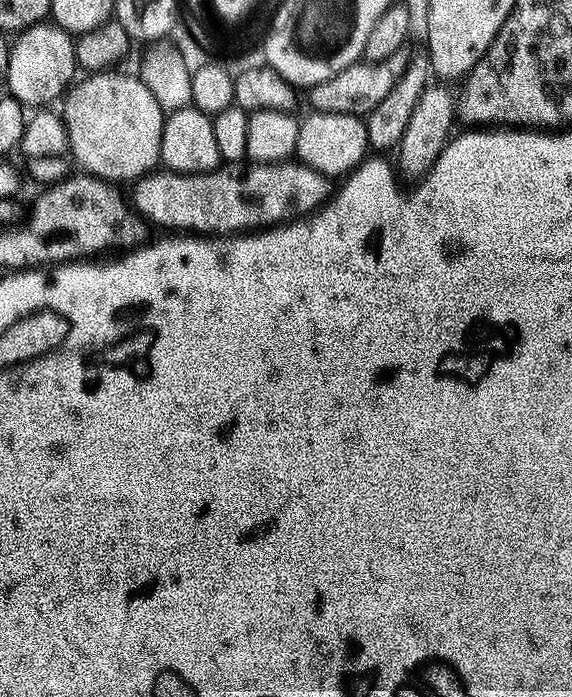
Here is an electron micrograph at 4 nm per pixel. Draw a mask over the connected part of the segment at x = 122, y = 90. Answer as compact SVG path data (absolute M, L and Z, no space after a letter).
M120 70L97 72L85 75L83 78L85 80L81 79L62 100L62 105L64 104L62 115L71 159L73 161L76 159L84 167L81 169L85 173L109 182L120 182L116 180L133 182L152 172L160 164L162 126L166 115L154 100L154 94L135 75L123 76Z

